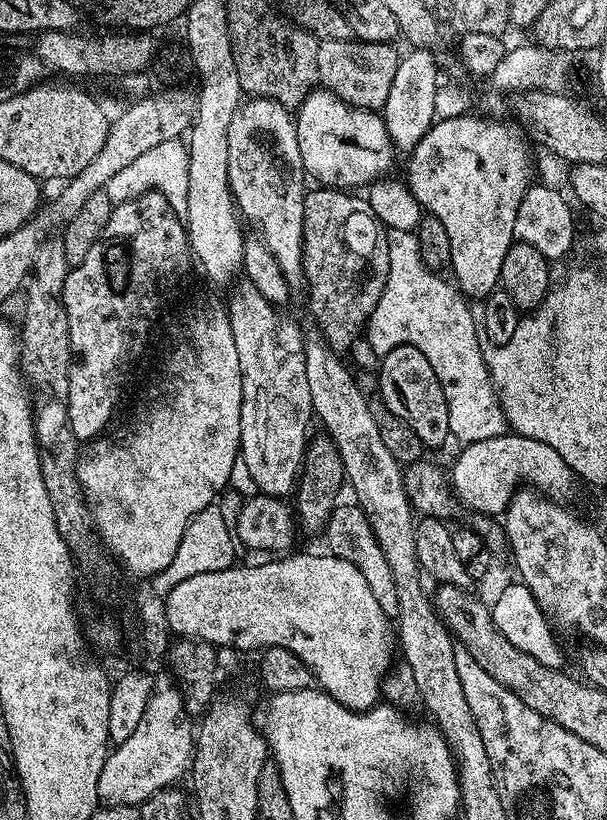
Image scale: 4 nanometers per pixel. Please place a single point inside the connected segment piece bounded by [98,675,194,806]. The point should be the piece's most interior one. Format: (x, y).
(158, 754)

